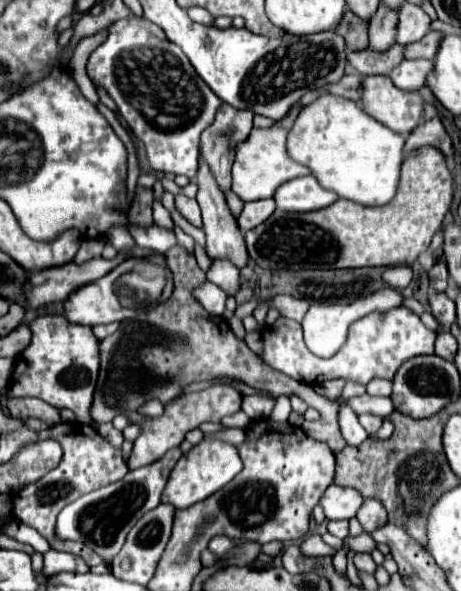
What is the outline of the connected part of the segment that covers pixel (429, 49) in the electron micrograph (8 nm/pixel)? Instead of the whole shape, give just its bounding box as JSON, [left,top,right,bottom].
[405,31,441,59]

